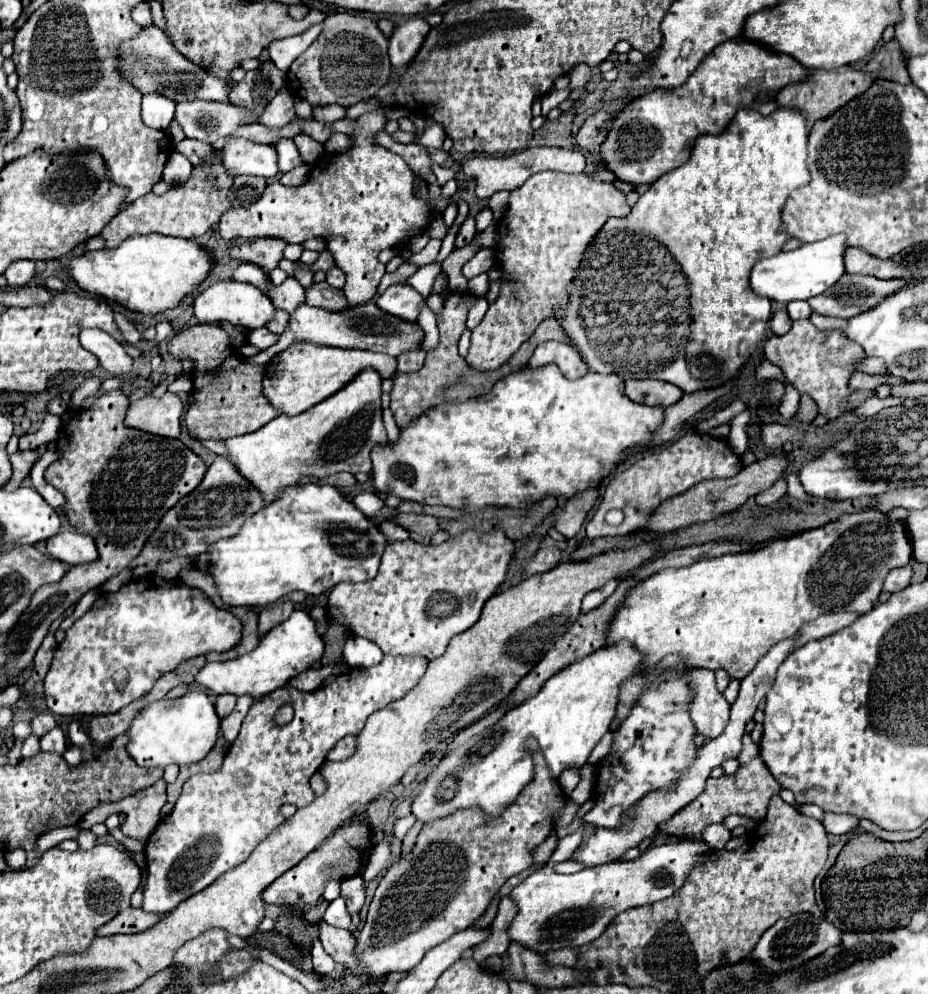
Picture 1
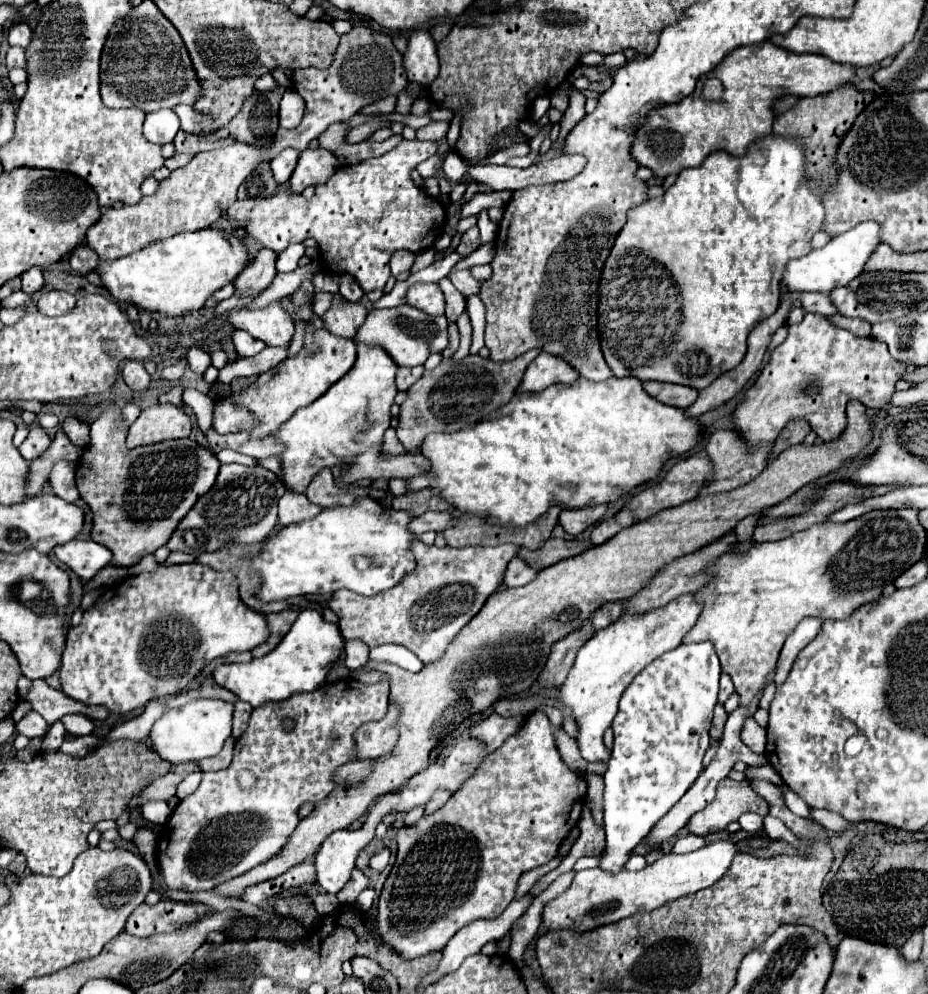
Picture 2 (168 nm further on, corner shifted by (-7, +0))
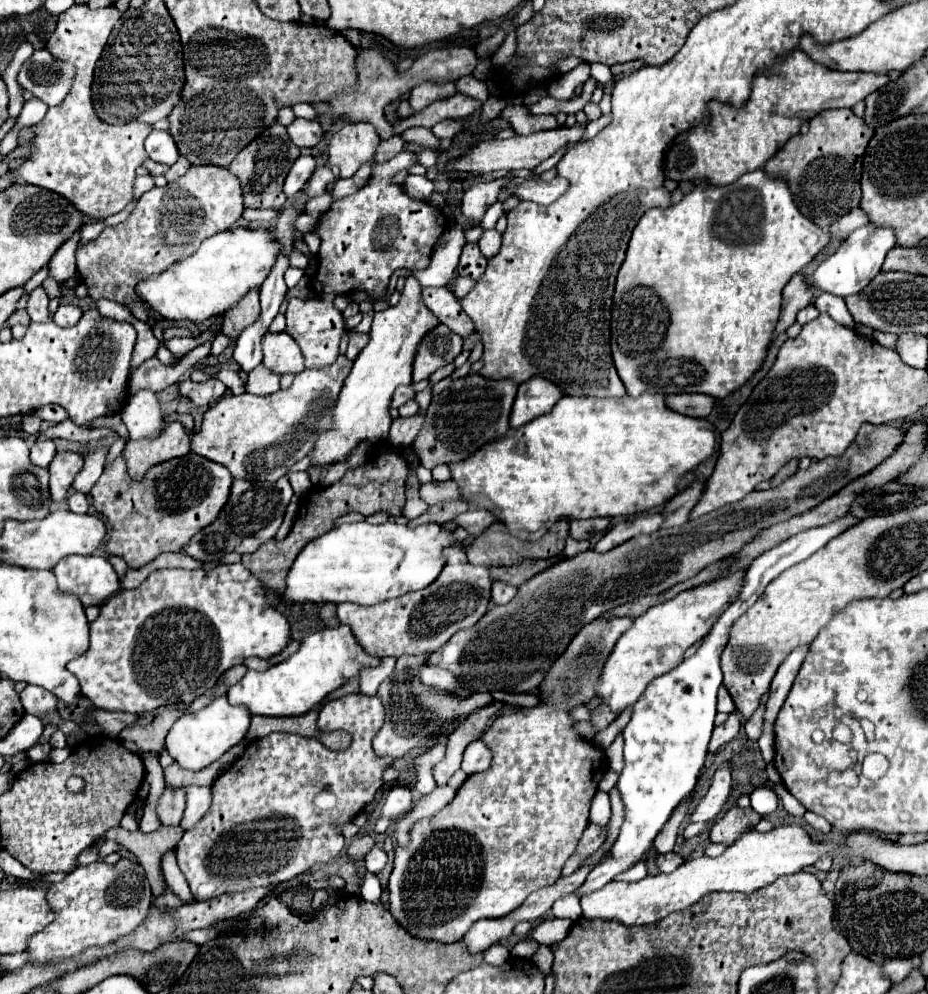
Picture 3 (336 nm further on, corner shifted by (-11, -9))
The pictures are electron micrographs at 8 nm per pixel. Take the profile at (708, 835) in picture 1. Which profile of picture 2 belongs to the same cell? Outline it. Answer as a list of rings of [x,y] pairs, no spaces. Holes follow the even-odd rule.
[[[686,835],[686,837],[680,837],[680,839],[674,843],[672,851],[674,851],[674,853],[688,853],[688,851],[694,851],[694,849],[698,849],[698,847],[706,845],[706,843],[708,843],[708,841],[706,841],[706,837]]]

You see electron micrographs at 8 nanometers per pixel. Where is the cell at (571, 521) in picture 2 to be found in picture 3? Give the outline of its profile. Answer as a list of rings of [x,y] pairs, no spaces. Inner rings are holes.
[[[592,518],[592,520],[570,520],[570,536],[574,540],[592,540],[608,530],[610,518]]]

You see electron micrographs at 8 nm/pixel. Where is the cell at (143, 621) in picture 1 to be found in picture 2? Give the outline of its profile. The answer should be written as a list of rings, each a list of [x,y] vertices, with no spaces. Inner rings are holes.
[[[188,563],[188,565],[172,565],[172,567],[160,567],[152,573],[140,573],[134,577],[128,577],[126,581],[118,583],[116,587],[108,589],[92,609],[88,609],[82,615],[82,621],[78,627],[72,627],[66,635],[66,649],[62,655],[62,667],[60,667],[60,685],[62,691],[72,697],[78,703],[84,703],[88,707],[106,707],[110,713],[130,713],[138,707],[144,707],[150,699],[158,699],[160,695],[170,695],[176,691],[184,691],[194,679],[196,675],[202,671],[202,667],[206,663],[210,663],[216,657],[224,657],[232,651],[252,651],[258,643],[266,641],[266,621],[264,615],[252,611],[250,607],[246,607],[240,597],[238,597],[238,581],[234,577],[232,571],[214,571],[210,567],[202,567],[198,563]],[[160,681],[170,681],[170,689],[156,689],[156,685]]]

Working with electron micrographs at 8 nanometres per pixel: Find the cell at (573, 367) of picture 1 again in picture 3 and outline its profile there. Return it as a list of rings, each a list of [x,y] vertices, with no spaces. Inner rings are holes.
[[[534,378],[518,386],[518,394],[512,406],[510,428],[518,428],[554,408],[554,404],[562,398],[562,392],[550,380]]]

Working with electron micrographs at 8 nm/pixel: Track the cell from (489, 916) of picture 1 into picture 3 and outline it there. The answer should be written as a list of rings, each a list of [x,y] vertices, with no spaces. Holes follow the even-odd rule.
[[[590,824],[574,852],[574,856],[570,856],[570,860],[566,862],[564,870],[562,870],[562,876],[568,876],[572,874],[586,858],[590,858],[604,842],[606,842],[606,834],[608,834],[608,828],[606,826],[598,826],[598,824]]]

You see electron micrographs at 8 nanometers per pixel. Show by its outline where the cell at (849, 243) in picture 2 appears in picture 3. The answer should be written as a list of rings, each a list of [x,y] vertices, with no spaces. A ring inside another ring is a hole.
[[[866,224],[854,230],[834,254],[830,254],[822,264],[814,268],[814,272],[810,274],[810,284],[822,292],[830,292],[842,298],[858,294],[880,272],[888,250],[892,250],[894,246],[896,246],[896,234],[892,228]]]

